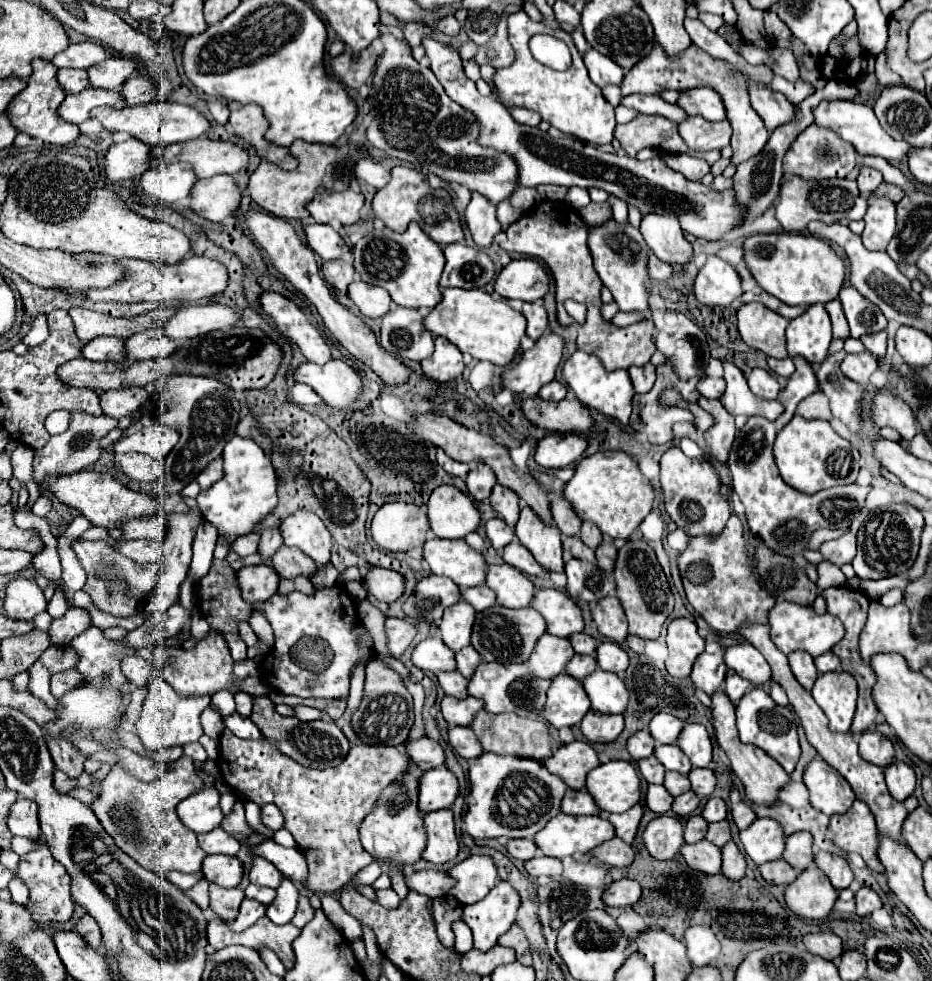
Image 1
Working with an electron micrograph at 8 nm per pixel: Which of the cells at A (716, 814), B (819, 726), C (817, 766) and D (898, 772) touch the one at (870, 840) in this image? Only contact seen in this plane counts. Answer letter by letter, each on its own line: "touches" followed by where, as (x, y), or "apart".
A: apart
B: touches (870, 811)
C: touches (845, 811)
D: apart

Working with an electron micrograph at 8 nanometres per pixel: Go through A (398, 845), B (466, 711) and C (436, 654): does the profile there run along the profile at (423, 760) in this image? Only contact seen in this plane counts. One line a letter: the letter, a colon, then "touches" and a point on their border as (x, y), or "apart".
A: touches (416, 766)
B: apart
C: apart

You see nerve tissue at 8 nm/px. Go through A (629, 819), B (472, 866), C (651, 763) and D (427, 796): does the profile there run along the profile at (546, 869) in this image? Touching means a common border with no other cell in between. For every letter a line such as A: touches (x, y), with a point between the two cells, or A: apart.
A: apart
B: apart
C: apart
D: apart

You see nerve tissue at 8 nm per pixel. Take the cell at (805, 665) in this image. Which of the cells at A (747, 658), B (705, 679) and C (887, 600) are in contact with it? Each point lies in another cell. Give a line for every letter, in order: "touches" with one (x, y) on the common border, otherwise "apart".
A: apart
B: apart
C: apart

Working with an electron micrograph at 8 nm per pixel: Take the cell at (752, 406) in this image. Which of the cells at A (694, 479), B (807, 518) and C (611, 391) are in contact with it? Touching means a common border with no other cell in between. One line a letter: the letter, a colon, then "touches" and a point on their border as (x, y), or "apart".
A: apart
B: touches (770, 419)
C: apart

